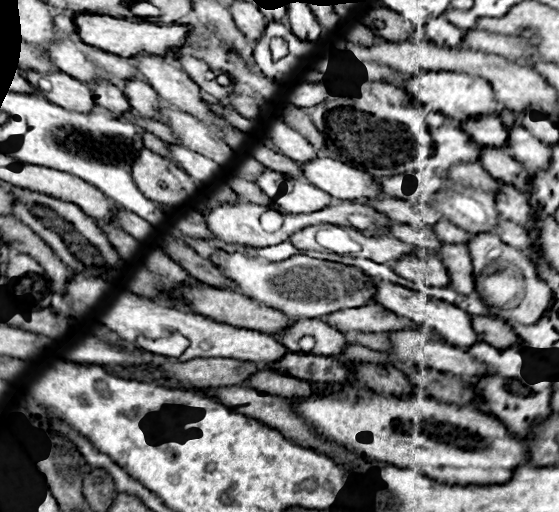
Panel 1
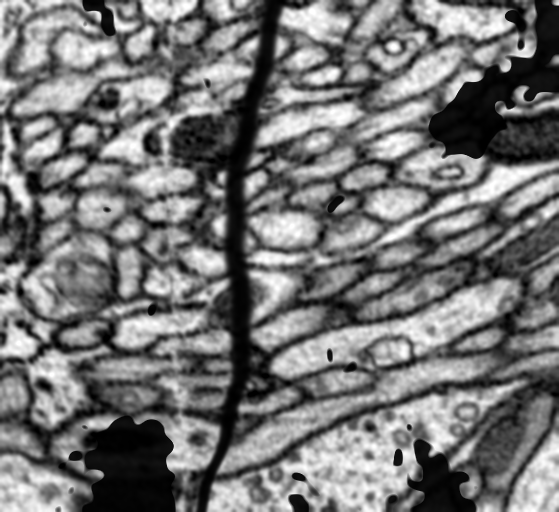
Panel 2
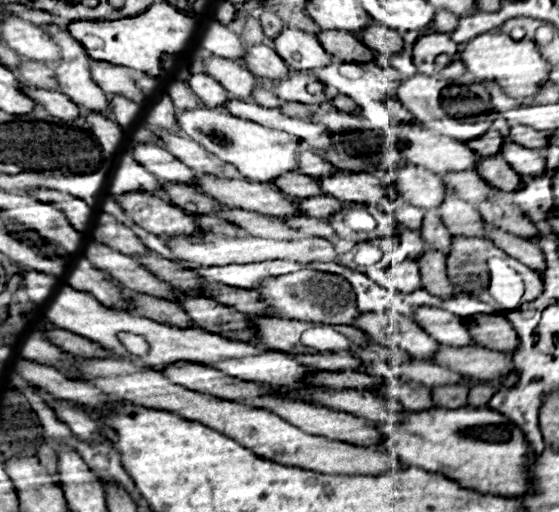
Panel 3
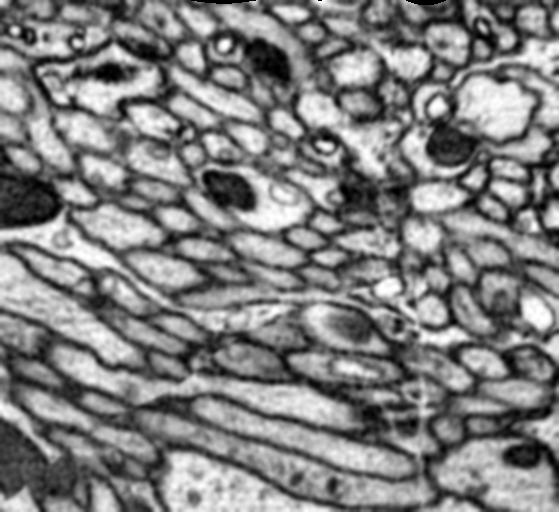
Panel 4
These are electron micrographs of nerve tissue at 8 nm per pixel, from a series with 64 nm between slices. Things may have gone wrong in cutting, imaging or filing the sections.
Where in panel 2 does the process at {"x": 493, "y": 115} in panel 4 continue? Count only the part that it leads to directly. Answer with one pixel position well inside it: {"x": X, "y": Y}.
{"x": 72, "y": 50}

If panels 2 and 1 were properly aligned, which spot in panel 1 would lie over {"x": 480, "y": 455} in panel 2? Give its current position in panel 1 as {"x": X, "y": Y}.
{"x": 80, "y": 453}

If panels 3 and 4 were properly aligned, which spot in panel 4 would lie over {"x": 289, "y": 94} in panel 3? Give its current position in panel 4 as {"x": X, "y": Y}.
{"x": 298, "y": 150}

